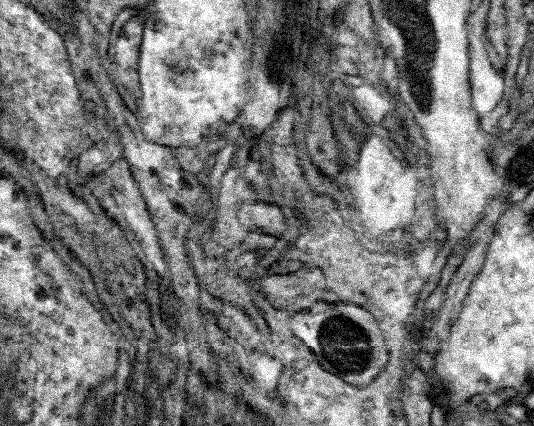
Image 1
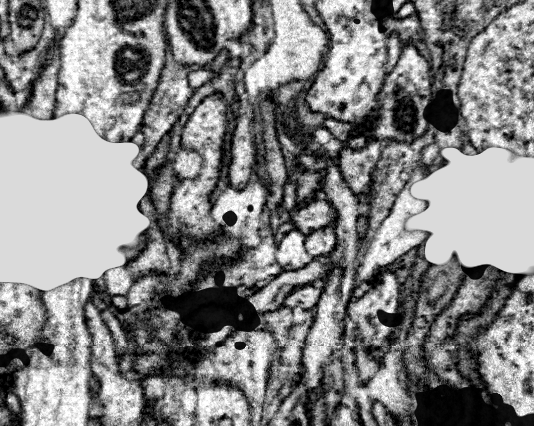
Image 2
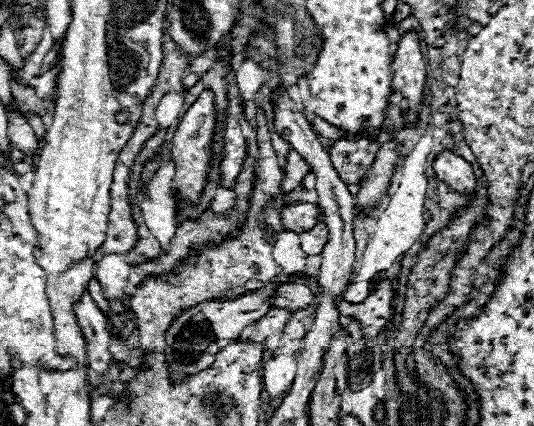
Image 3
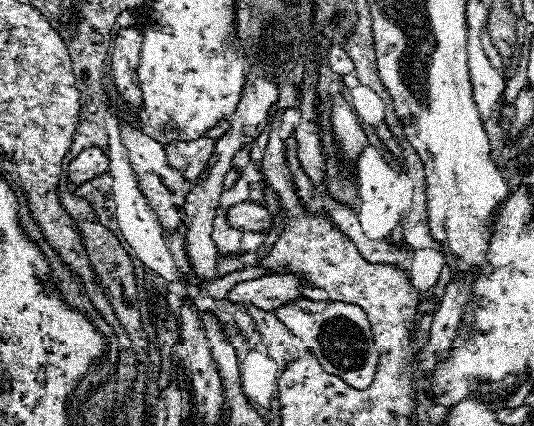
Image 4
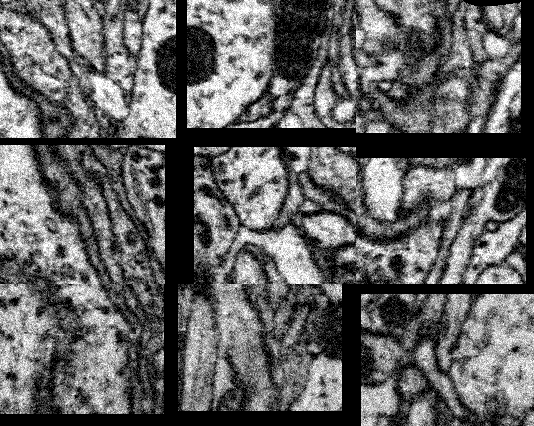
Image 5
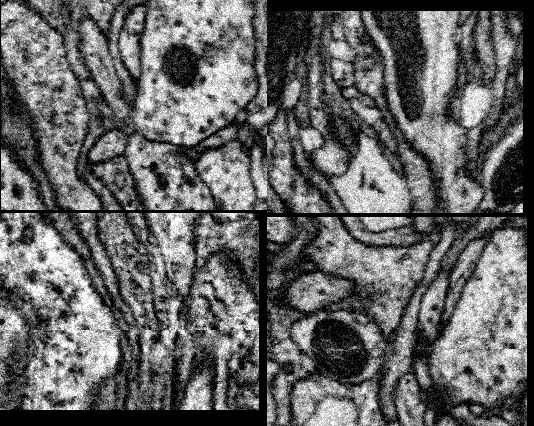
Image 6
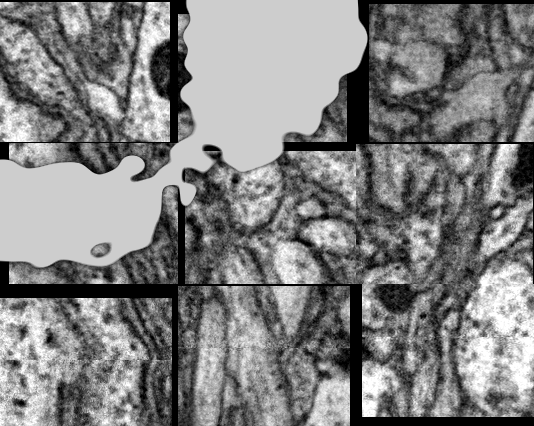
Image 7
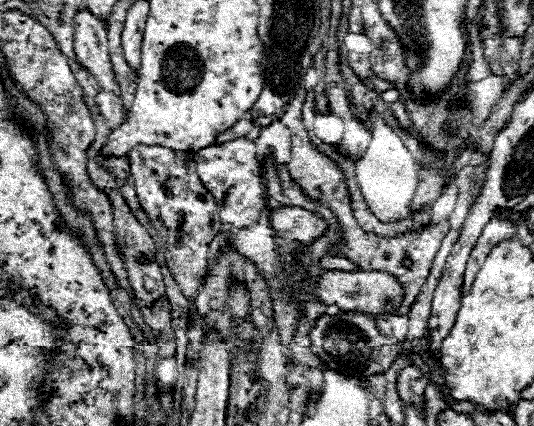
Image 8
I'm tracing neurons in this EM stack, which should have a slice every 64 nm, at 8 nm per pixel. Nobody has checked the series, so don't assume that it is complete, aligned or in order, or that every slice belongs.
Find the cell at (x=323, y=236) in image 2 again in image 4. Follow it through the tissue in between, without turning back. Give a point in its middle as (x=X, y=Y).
(x=227, y=241)

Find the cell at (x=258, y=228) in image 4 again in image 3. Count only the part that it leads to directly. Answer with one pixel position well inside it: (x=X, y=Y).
(x=297, y=217)

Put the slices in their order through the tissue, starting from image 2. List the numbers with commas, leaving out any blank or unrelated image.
2, 3, 4, 1, 6, 8, 5, 7

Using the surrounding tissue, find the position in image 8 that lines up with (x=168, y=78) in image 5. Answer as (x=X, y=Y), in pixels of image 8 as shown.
(x=170, y=83)

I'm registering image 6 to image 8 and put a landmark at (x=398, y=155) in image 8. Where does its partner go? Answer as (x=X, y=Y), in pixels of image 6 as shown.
(x=387, y=166)

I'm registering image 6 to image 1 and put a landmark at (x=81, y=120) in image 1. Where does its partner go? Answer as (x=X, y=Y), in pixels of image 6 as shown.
(x=81, y=116)

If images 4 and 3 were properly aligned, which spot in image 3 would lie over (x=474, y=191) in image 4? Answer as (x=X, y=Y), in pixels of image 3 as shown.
(x=59, y=191)

